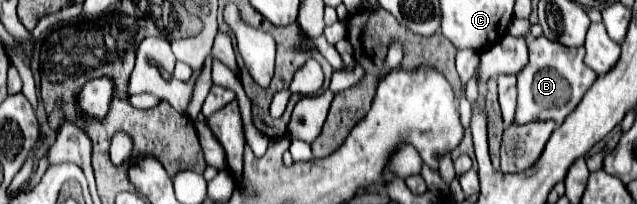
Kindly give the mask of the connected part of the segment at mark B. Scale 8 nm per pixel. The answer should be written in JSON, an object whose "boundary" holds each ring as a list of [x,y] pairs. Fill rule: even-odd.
{"boundary":[[[538,36],[528,42],[528,52],[530,52],[530,62],[528,66],[518,74],[518,110],[516,110],[516,122],[526,124],[534,120],[554,120],[556,124],[562,124],[564,118],[580,104],[582,96],[586,90],[594,84],[596,72],[588,68],[582,58],[584,58],[584,48],[566,48],[558,42],[548,40],[546,36]]]}

